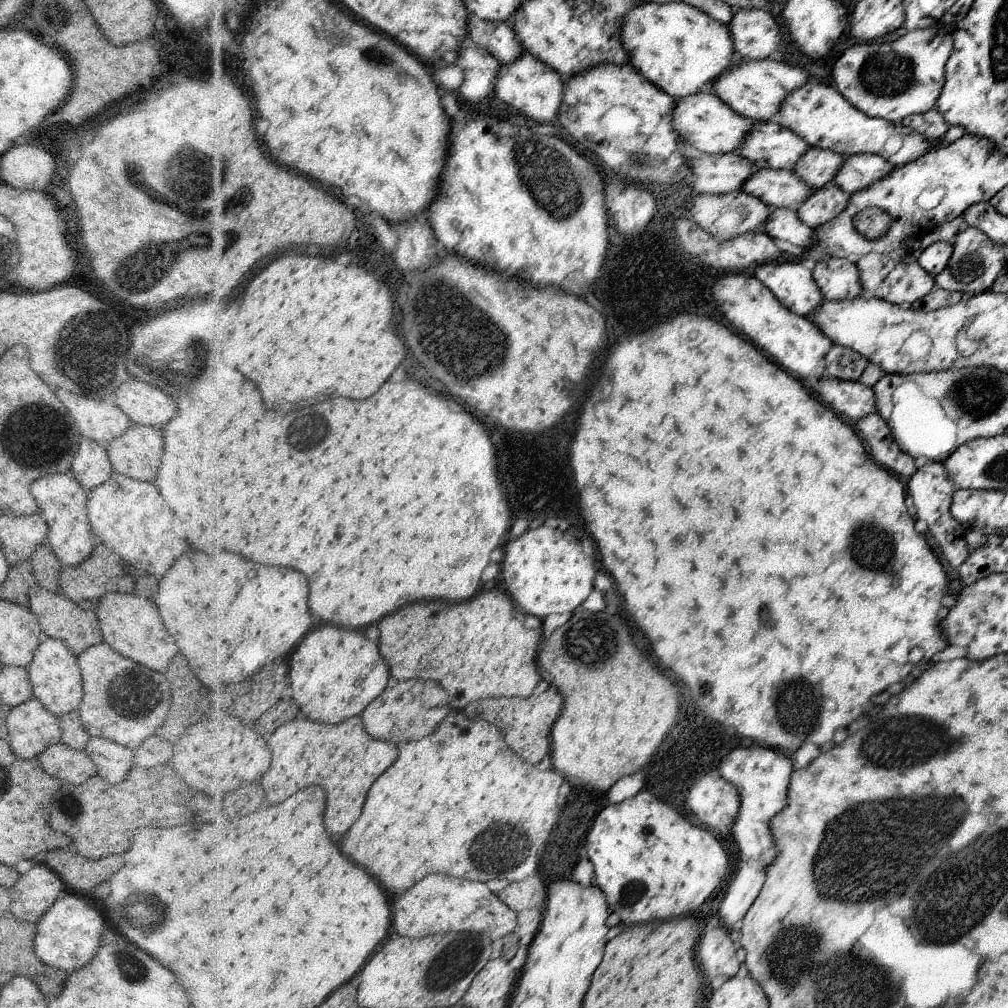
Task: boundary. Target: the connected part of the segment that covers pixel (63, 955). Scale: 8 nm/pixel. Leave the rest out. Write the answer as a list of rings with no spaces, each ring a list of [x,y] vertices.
[[[63,893],[36,924],[34,952],[47,965],[71,974],[92,962],[100,950],[104,926],[106,922],[102,914],[87,904],[80,894]]]

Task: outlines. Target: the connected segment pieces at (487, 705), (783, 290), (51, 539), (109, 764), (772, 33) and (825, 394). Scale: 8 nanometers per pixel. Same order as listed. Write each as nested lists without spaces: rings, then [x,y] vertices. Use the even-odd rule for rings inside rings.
[[[550,686],[539,696],[476,700],[476,702],[470,702],[463,709],[463,713],[469,720],[480,718],[482,721],[496,725],[503,731],[507,745],[523,761],[537,765],[550,750],[550,730],[563,712],[563,703],[563,696],[556,692],[554,686]]]
[[[768,262],[756,266],[752,273],[792,312],[812,316],[823,302],[823,292],[815,280],[811,267],[803,262]]]
[[[67,473],[50,474],[50,476],[38,478],[32,483],[30,492],[36,499],[44,522],[48,525],[46,542],[52,546],[58,560],[68,567],[82,564],[99,543],[88,520],[88,493],[80,486],[78,480]]]
[[[91,738],[85,751],[96,766],[97,774],[108,785],[117,785],[126,780],[127,774],[134,767],[135,751],[108,739]]]
[[[764,8],[735,10],[732,22],[728,24],[735,39],[735,49],[741,59],[781,60],[784,33],[777,13]]]
[[[824,378],[813,384],[822,400],[853,424],[876,411],[873,387],[838,378]]]

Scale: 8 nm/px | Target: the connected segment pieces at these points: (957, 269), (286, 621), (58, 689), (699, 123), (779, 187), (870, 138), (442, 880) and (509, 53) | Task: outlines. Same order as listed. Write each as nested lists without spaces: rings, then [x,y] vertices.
[[[964,226],[953,237],[952,246],[954,246],[954,252],[952,252],[946,268],[935,276],[935,286],[952,292],[962,292],[967,296],[991,290],[1006,264],[1003,245],[992,240],[979,228]]]
[[[204,552],[182,554],[160,580],[160,592],[154,600],[166,630],[188,658],[190,670],[207,685],[240,684],[252,678],[274,660],[289,657],[316,626],[306,574],[292,568],[256,564],[234,552],[222,552],[222,556],[220,552],[214,552],[214,556]]]
[[[48,637],[38,645],[27,666],[33,697],[57,717],[66,716],[80,706],[83,697],[83,682],[78,668],[77,657],[70,652],[68,645],[60,639]]]
[[[700,92],[686,98],[676,99],[674,114],[674,125],[676,134],[683,140],[684,144],[706,154],[730,154],[746,142],[747,137],[754,130],[754,122],[745,116],[740,116],[731,105],[724,104],[716,93]]]
[[[754,168],[752,178],[744,182],[743,188],[740,188],[742,190],[771,208],[790,208],[795,211],[814,192],[793,170],[782,168]]]
[[[814,78],[808,79],[807,84],[784,99],[776,120],[781,127],[792,129],[796,136],[807,140],[810,147],[831,150],[845,156],[875,154],[884,157],[894,168],[918,160],[928,150],[928,140],[924,138],[924,134],[901,123],[893,123],[860,112],[859,108],[854,108],[851,101],[846,100],[832,86],[820,83]]]
[[[434,873],[400,896],[394,905],[394,931],[410,938],[426,938],[435,934],[448,934],[449,932],[475,932],[487,934],[490,940],[500,940],[506,934],[517,928],[517,912],[505,902],[500,902],[497,894],[492,894],[483,882],[470,882],[464,878],[456,878],[444,873]]]
[[[470,14],[467,29],[467,38],[487,50],[500,64],[512,64],[525,52],[510,23],[480,20],[476,14]]]

